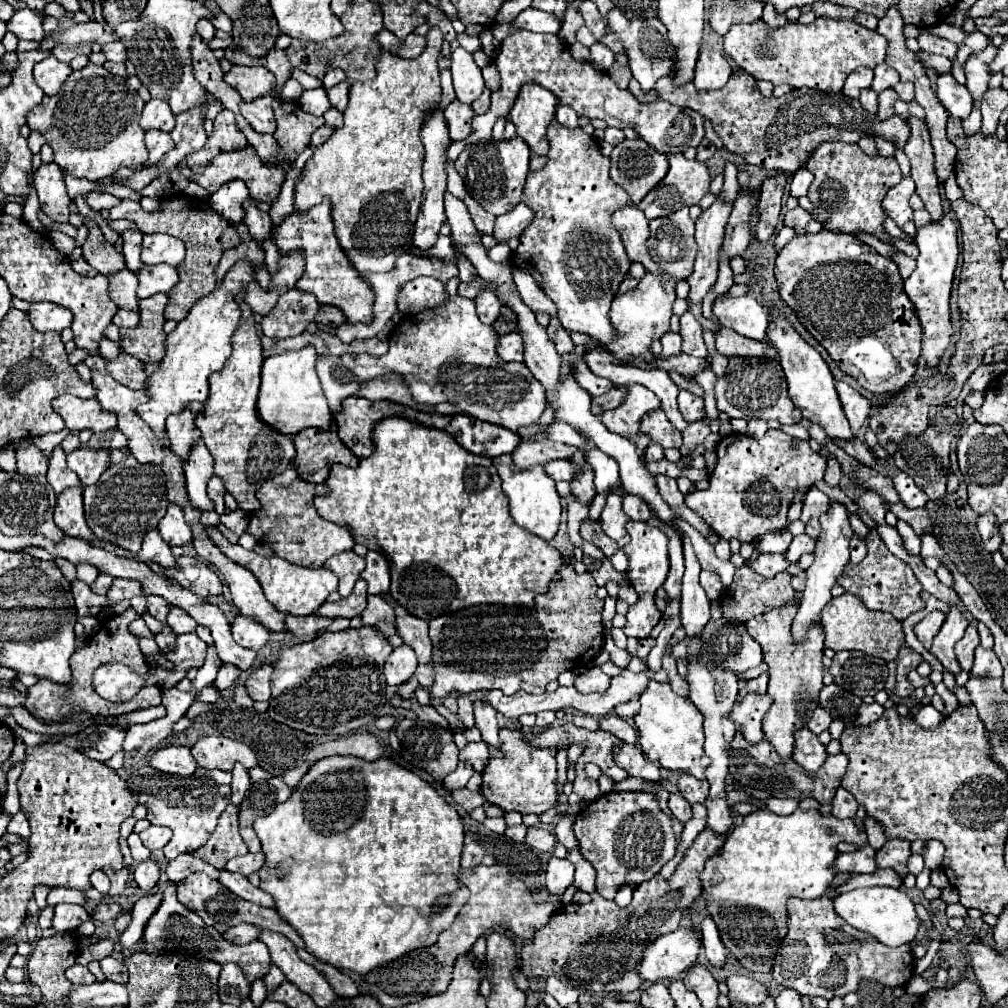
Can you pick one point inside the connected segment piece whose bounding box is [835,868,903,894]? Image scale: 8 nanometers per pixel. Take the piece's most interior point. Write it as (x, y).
(887, 877)

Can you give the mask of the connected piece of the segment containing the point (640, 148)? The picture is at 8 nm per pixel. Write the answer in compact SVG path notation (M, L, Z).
M641 138L623 140L611 152L611 180L625 188L635 204L665 178L669 162Z

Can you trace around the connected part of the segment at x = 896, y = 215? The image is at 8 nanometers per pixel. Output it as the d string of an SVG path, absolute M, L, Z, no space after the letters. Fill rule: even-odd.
M903 178L897 186L893 186L883 199L882 207L886 215L891 217L897 226L911 238L915 238L917 230L913 221L913 210L909 206L909 198L915 192L913 178Z

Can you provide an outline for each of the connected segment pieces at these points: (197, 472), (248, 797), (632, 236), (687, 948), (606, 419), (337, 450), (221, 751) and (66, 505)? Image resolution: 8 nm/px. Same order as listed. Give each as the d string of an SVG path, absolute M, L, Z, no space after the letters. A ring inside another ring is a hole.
M201 438L191 446L189 458L183 462L183 472L185 472L185 482L187 482L191 504L199 506L201 510L213 510L213 502L209 500L205 492L207 482L213 476L213 458Z
M275 776L265 782L255 782L247 790L241 810L239 810L239 824L241 824L241 836L249 848L249 852L259 852L261 842L257 834L253 832L253 820L261 814L269 814L271 808L285 802L291 796L291 788L283 782L283 778Z
M625 206L613 214L613 226L619 230L631 262L641 262L647 272L661 276L663 270L651 260L645 246L649 238L649 220L635 206Z
M679 928L657 940L643 952L637 974L647 982L679 978L697 960L701 948L699 936L691 928Z
M639 384L629 386L625 402L617 410L603 412L601 422L607 426L607 430L629 438L637 446L637 454L645 458L645 448L651 438L641 432L641 418L655 408L659 408L659 398L651 390Z
M307 428L301 434L293 436L295 442L295 458L293 466L305 482L325 482L331 464L341 462L345 466L355 468L359 464L359 458L353 456L353 452L339 440L335 430L317 430Z
M207 736L201 738L193 748L193 758L205 770L233 770L237 762L241 762L247 770L257 764L257 758L249 746L243 742L225 738L225 736Z
M69 488L57 496L55 524L67 534L81 540L95 540L83 514L83 488Z

